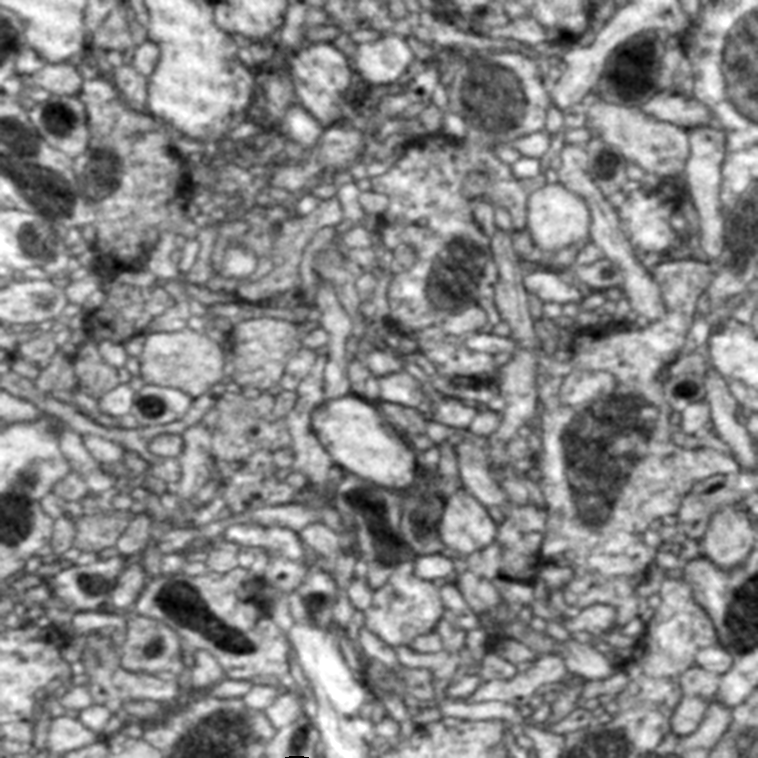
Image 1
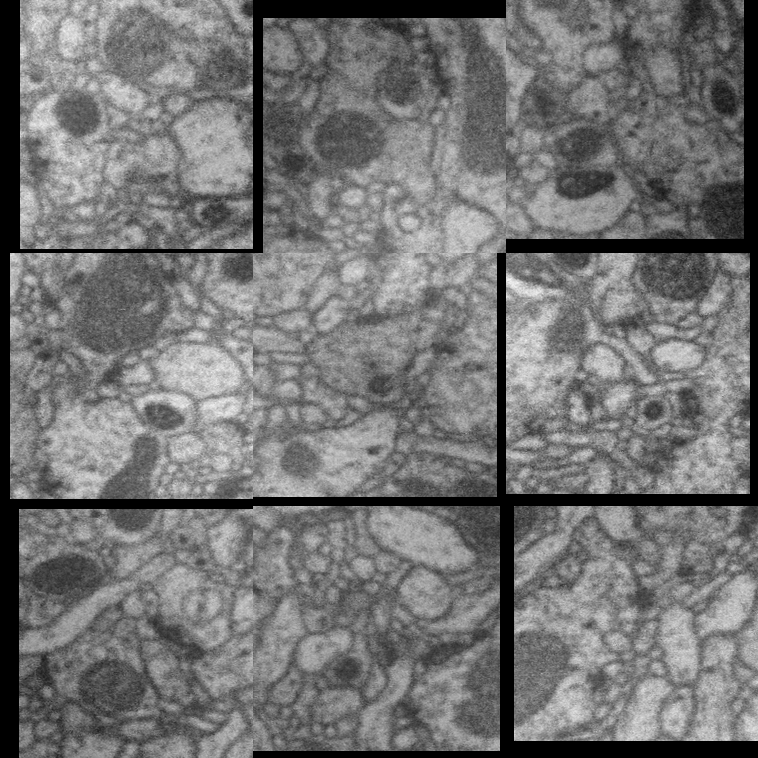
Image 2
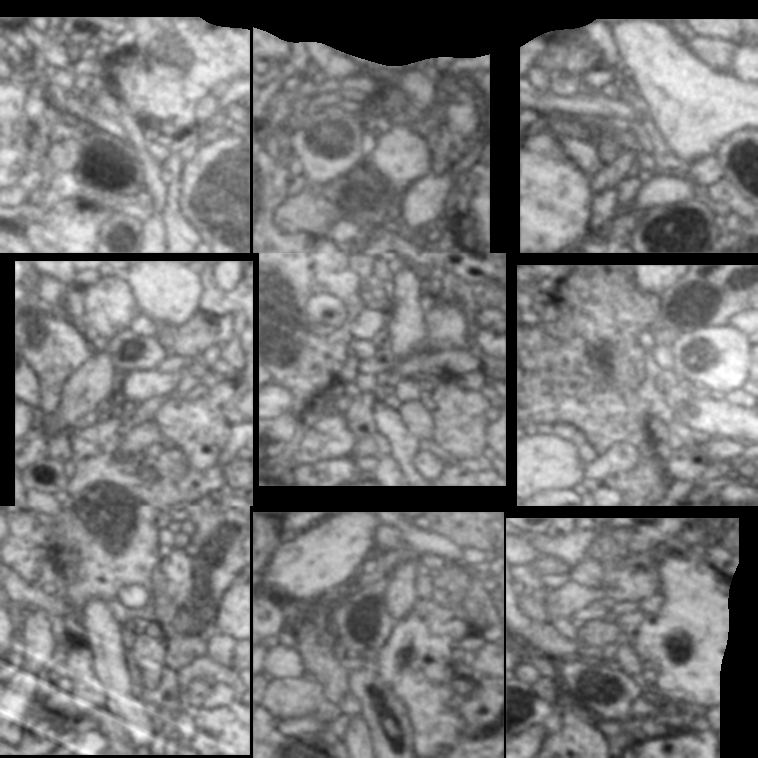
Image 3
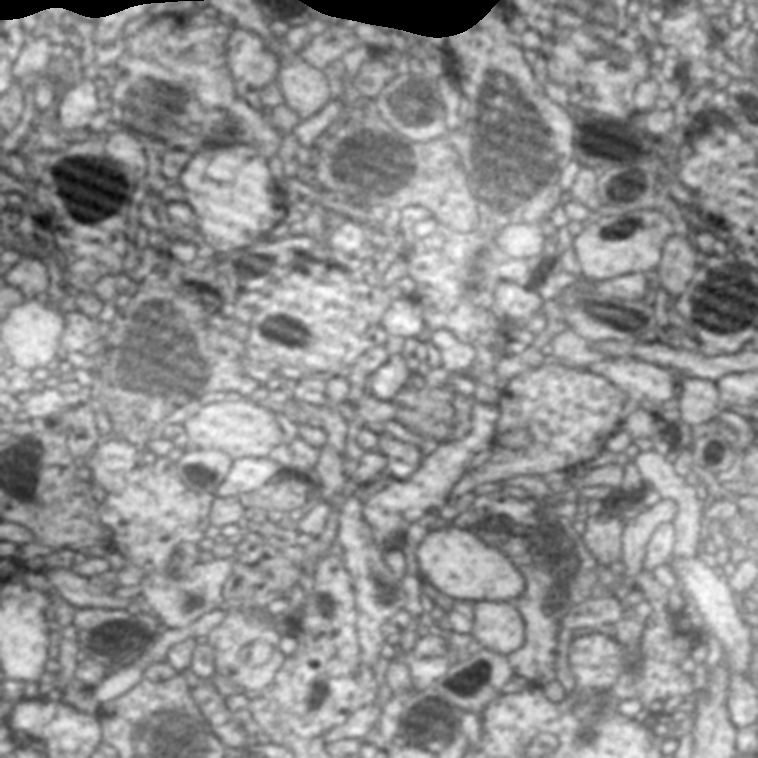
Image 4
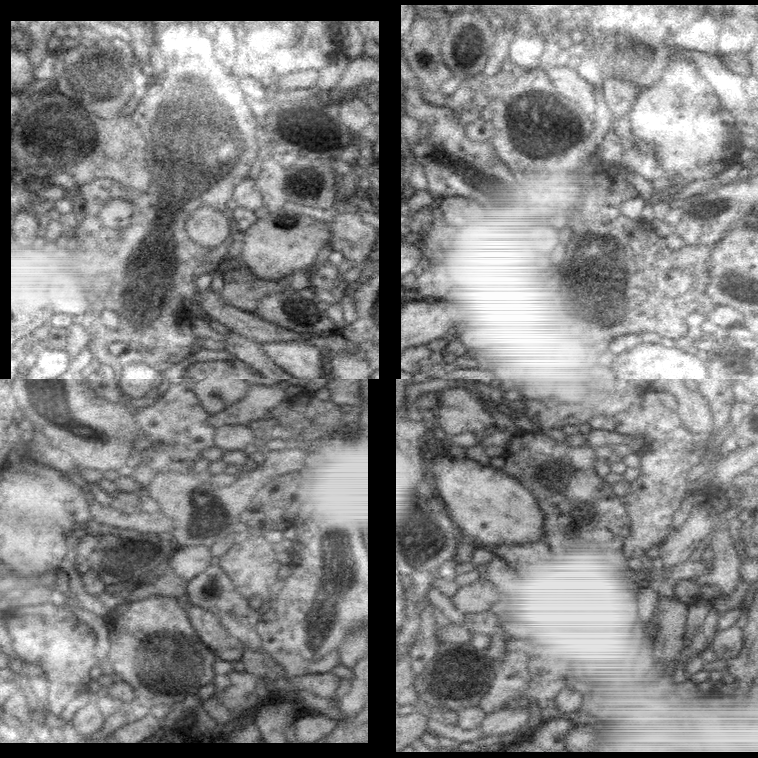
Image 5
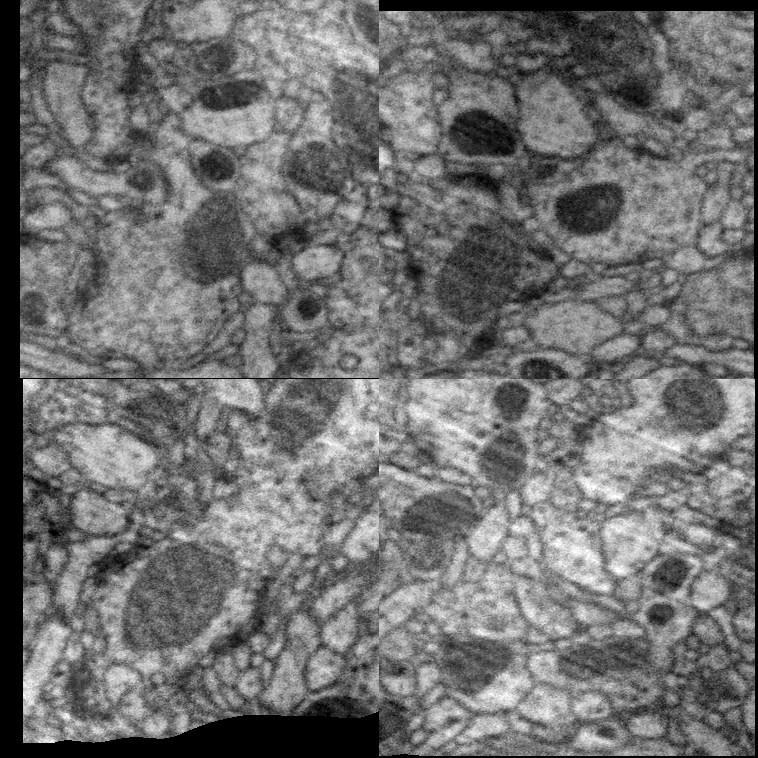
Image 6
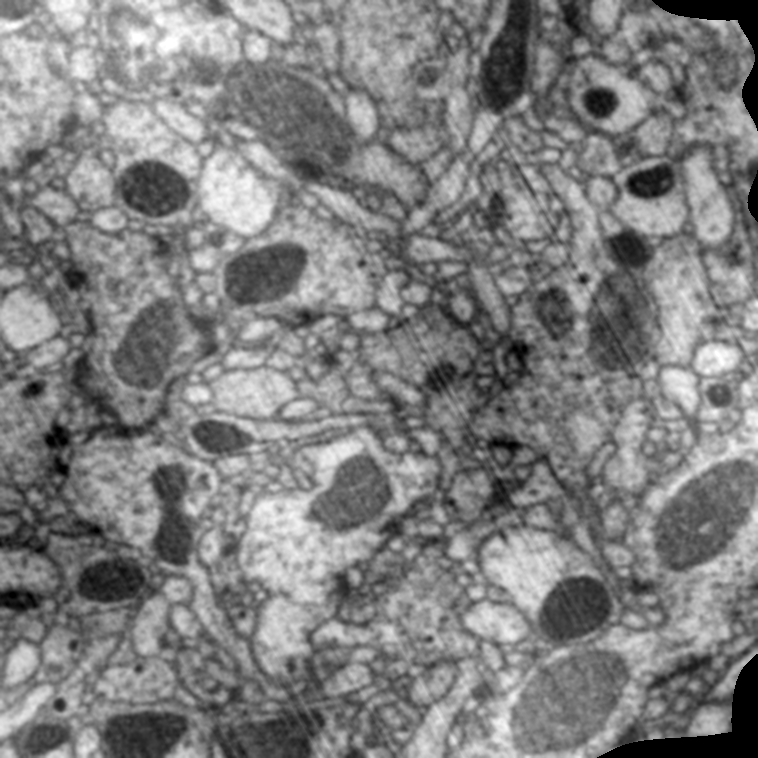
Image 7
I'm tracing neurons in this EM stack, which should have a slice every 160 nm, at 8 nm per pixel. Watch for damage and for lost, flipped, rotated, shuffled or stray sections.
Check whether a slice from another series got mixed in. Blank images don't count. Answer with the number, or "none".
none

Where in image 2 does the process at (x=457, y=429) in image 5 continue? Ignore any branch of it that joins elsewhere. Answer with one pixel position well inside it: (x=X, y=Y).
(x=314, y=392)

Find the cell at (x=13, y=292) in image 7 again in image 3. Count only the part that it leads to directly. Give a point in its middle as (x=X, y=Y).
(x=717, y=358)

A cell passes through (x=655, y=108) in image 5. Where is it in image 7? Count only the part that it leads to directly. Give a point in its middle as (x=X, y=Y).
(x=235, y=197)

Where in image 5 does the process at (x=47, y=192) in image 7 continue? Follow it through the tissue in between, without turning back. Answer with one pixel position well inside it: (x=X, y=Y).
(x=460, y=212)

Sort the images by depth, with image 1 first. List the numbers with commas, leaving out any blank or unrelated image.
1, 3, 5, 4, 2, 6, 7

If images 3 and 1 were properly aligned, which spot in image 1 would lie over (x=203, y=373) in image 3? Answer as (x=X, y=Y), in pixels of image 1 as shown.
(x=535, y=293)

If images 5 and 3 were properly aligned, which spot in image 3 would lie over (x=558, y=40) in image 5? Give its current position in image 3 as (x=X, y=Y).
(x=662, y=154)

